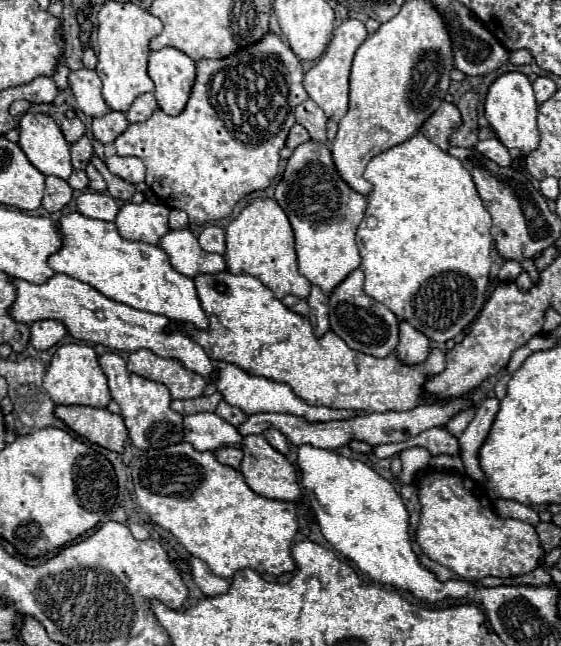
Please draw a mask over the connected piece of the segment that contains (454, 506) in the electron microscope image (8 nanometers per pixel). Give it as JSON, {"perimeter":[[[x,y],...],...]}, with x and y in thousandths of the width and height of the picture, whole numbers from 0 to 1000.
{"perimeter":[[[765,728],[743,759],[750,777],[743,842],[772,870],[783,870],[829,898],[865,892],[907,895],[939,889],[961,876],[957,867],[968,851],[954,817],[929,805],[886,799],[868,765],[840,740],[815,731]]]}

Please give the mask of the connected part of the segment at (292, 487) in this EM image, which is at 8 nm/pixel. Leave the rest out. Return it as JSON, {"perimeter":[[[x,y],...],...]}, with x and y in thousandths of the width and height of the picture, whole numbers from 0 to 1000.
{"perimeter":[[[451,672],[451,675],[437,675],[433,687],[433,715],[430,715],[430,731],[444,749],[444,755],[472,771],[487,771],[487,774],[529,774],[537,768],[533,749],[529,749],[529,728],[515,718],[515,712],[497,703],[487,690],[480,690],[480,684],[465,675],[465,672]]]}

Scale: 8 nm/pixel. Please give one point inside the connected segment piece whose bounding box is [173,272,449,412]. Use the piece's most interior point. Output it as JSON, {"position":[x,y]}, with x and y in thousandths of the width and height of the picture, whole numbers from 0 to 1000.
{"position":[446,508]}

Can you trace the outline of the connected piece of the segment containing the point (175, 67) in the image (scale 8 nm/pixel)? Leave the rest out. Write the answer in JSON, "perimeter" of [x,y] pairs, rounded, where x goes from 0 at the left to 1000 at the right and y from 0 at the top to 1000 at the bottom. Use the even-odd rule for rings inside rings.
{"perimeter":[[[287,74],[266,87],[266,121],[276,127],[283,167],[312,180],[337,155],[348,127],[348,96],[316,74]]]}

